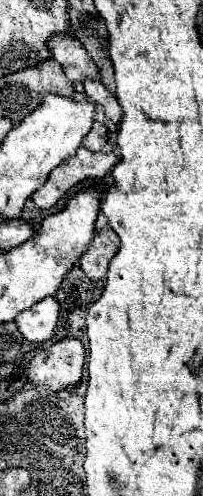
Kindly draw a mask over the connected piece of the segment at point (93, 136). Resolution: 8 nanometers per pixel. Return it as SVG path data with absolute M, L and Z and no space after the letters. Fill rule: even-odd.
M93 123L91 131L83 139L83 145L89 151L101 151L107 145L107 127L103 123Z

